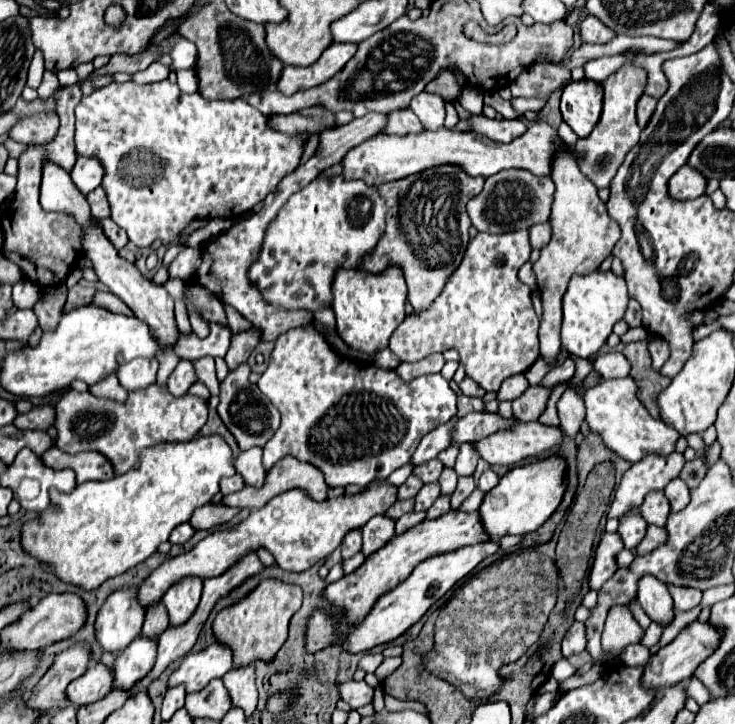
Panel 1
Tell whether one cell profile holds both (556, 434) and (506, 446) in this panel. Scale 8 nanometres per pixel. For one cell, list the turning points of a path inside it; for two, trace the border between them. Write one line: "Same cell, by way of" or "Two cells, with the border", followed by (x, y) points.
Same cell, by way of (510, 443)

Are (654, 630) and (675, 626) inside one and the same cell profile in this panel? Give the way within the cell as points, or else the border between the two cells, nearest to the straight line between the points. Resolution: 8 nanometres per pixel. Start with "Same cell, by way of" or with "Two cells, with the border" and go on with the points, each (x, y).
Two cells, with the border (650, 649), (658, 643), (665, 627)

